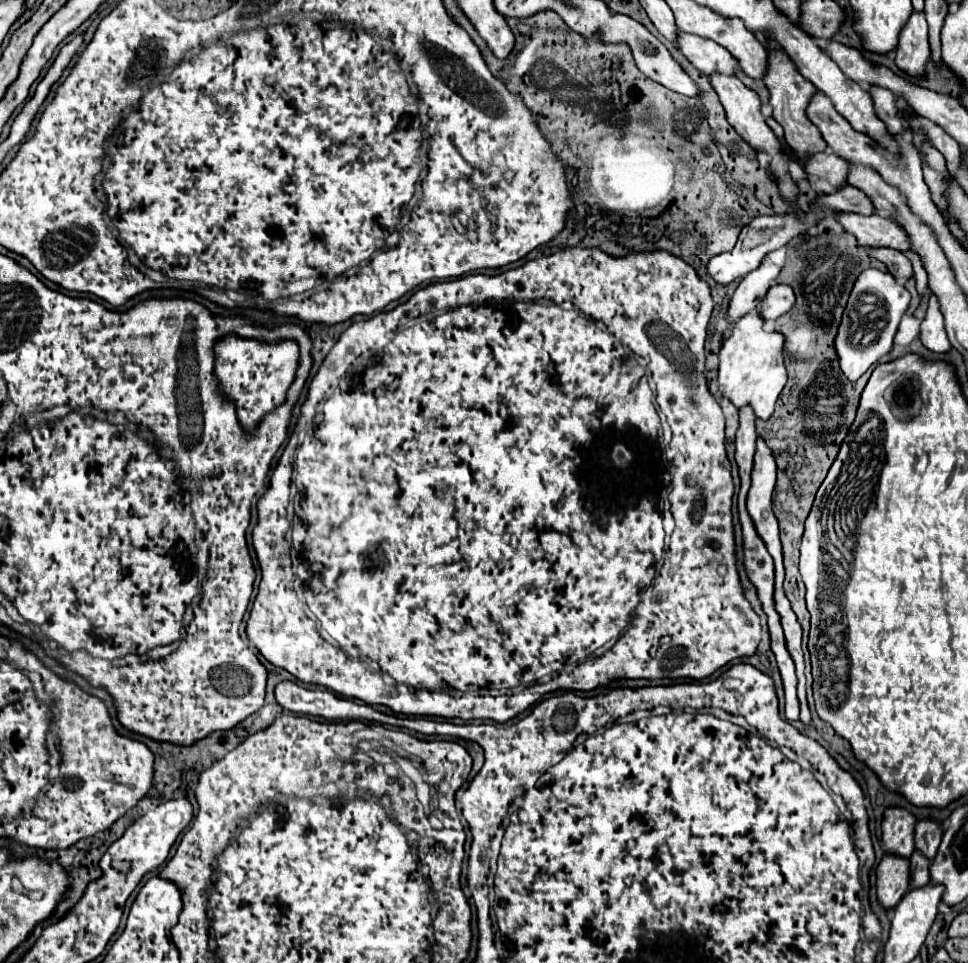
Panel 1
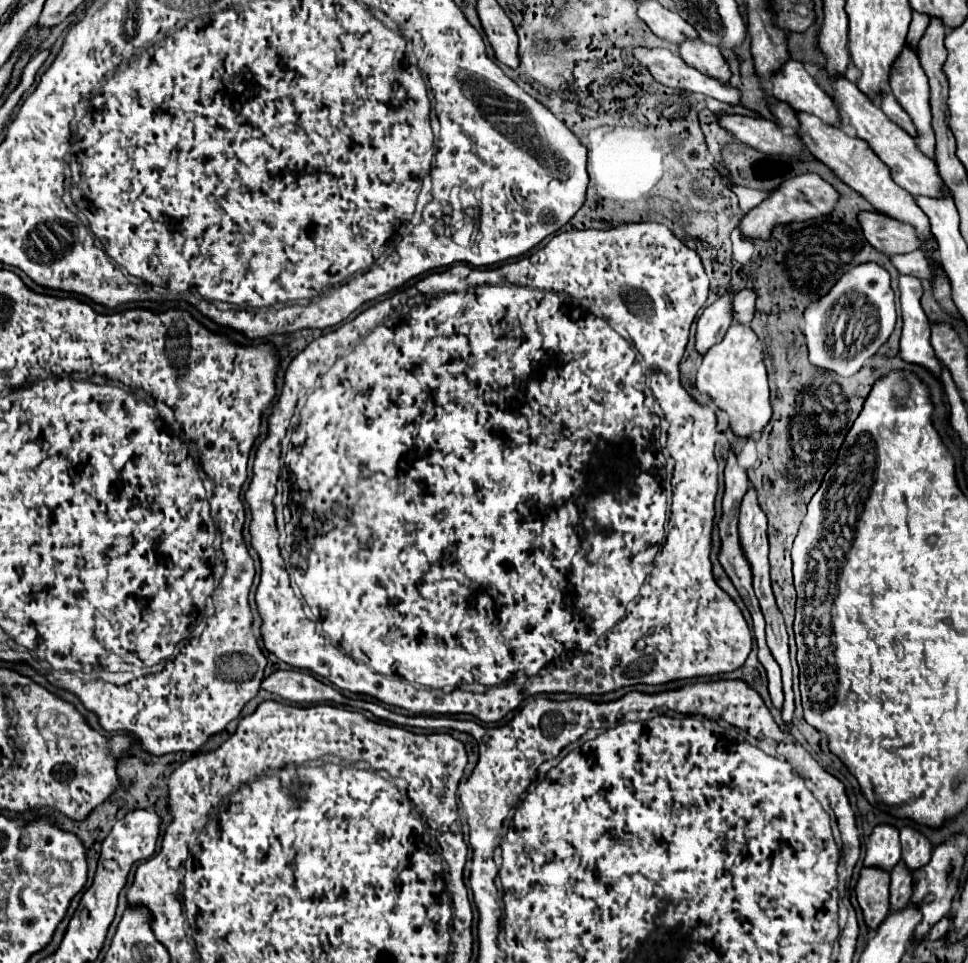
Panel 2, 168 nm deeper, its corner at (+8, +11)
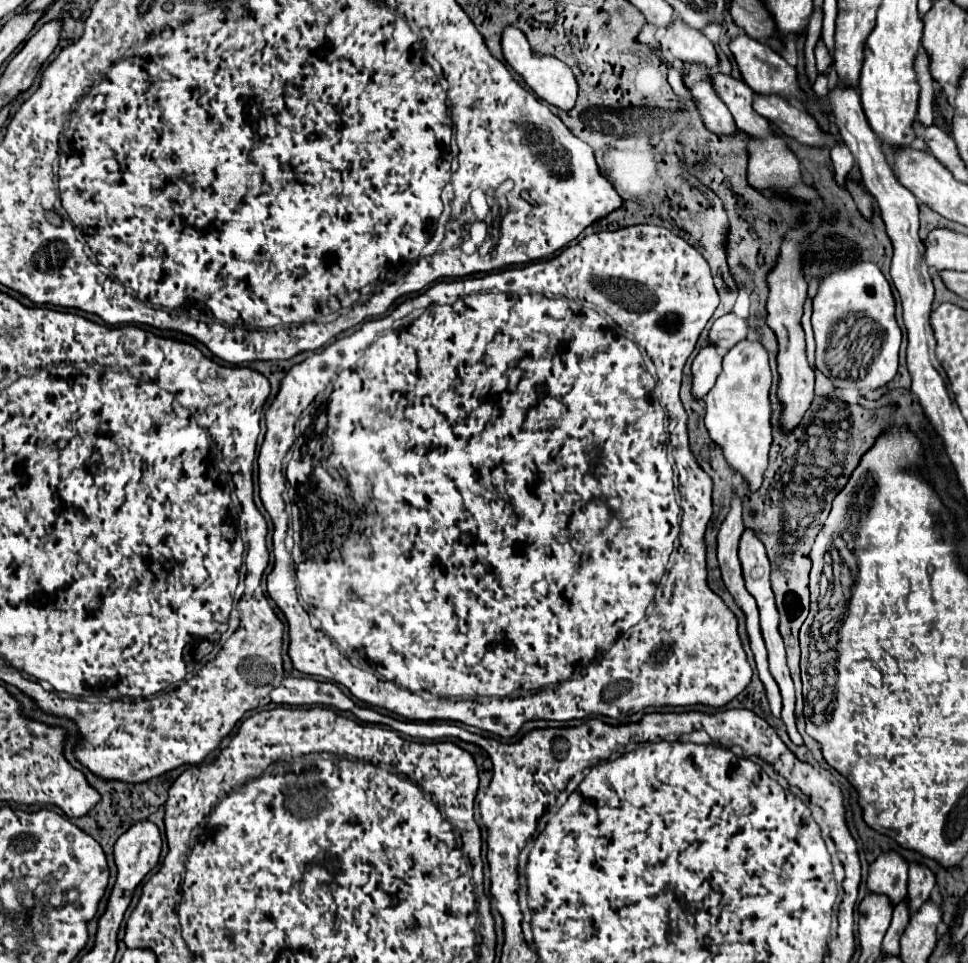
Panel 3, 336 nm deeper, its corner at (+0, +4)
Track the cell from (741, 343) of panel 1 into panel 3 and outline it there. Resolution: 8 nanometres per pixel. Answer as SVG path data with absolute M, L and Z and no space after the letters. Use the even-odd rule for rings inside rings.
M744 339L736 343L724 355L724 369L718 375L716 385L704 397L706 401L706 429L710 439L724 449L730 467L744 475L750 489L758 489L762 475L768 467L768 455L772 447L772 371L768 365L768 353L758 341Z

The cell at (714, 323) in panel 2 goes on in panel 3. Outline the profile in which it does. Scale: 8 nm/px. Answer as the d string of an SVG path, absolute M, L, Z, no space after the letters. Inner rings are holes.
M706 341L702 345L702 349L698 351L698 355L692 363L692 375L694 375L692 393L694 393L694 397L702 399L714 387L716 377L722 371L722 355L724 353L718 353L718 347L714 343Z

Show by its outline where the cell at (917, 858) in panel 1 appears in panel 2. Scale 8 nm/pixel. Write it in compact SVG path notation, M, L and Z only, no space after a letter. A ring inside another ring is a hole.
M900 862L900 866L896 866L890 872L890 910L892 912L904 910L910 902L910 896L912 896L912 874L904 866L904 862Z

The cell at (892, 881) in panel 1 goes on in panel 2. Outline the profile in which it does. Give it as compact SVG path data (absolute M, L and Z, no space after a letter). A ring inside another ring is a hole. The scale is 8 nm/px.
M864 868L856 882L856 898L870 932L876 930L890 912L888 884L888 872L882 872L878 868Z

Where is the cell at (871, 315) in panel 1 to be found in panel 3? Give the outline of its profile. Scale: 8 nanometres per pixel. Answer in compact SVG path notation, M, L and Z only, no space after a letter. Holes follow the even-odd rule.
M860 263L828 275L820 283L812 307L816 367L834 387L876 389L896 375L902 331L894 317L896 301L892 287L874 263Z

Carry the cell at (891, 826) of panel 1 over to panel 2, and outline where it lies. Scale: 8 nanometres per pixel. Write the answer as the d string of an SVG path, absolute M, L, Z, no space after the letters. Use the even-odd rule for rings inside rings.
M880 824L870 834L864 866L876 866L880 870L890 872L900 862L900 840L898 830L894 826Z

